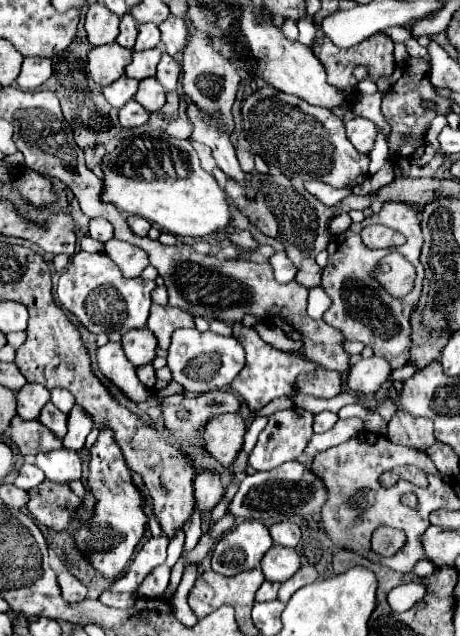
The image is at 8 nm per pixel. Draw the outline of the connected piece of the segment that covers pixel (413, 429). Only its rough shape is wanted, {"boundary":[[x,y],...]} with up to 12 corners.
{"boundary":[[398,411],[386,439],[422,453],[436,443],[430,419]]}

